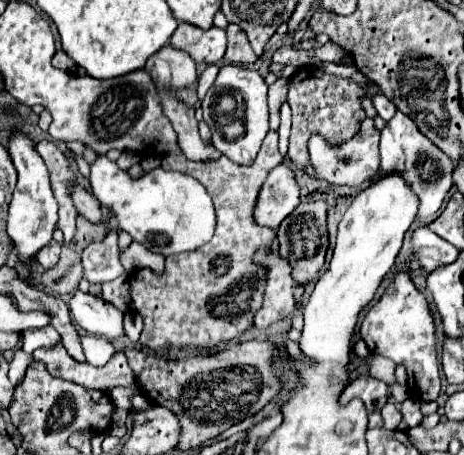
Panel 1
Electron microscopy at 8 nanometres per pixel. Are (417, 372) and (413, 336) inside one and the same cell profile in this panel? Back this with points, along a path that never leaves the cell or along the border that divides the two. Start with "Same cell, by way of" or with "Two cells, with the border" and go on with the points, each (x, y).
Same cell, by way of (407, 355)

